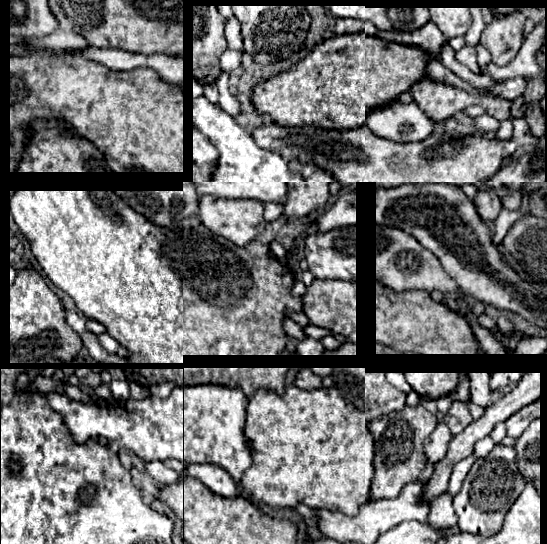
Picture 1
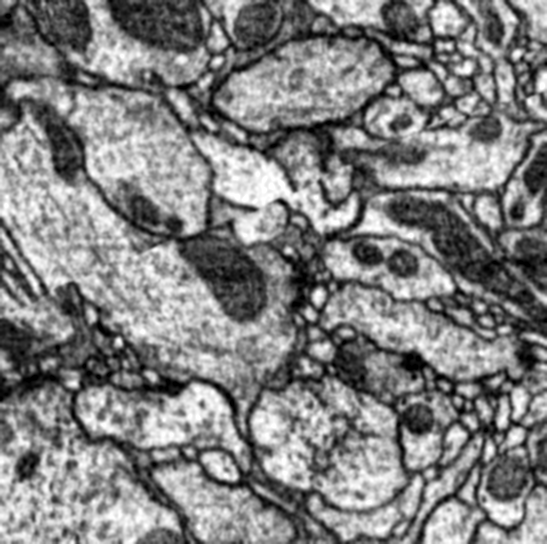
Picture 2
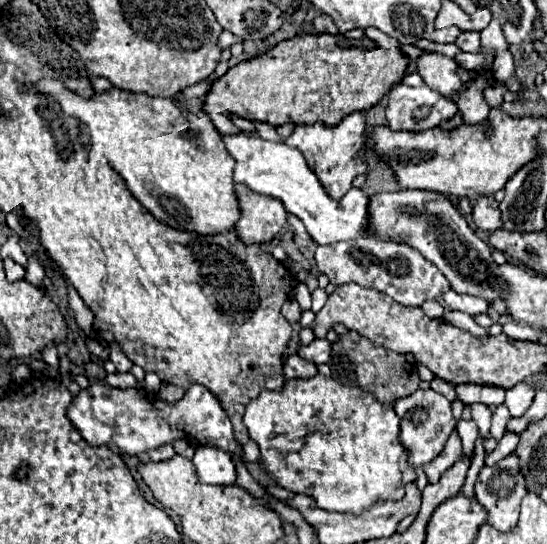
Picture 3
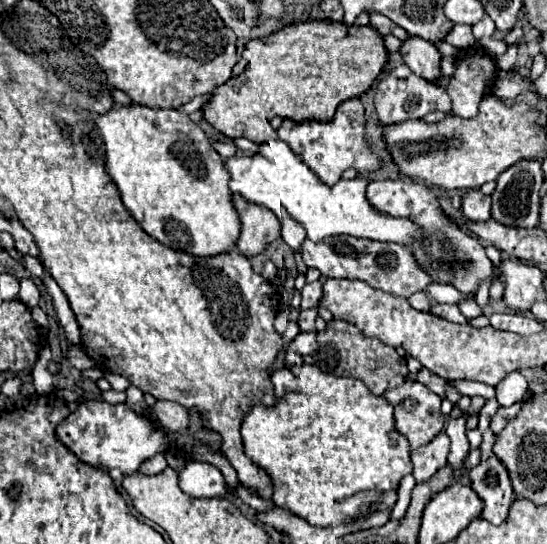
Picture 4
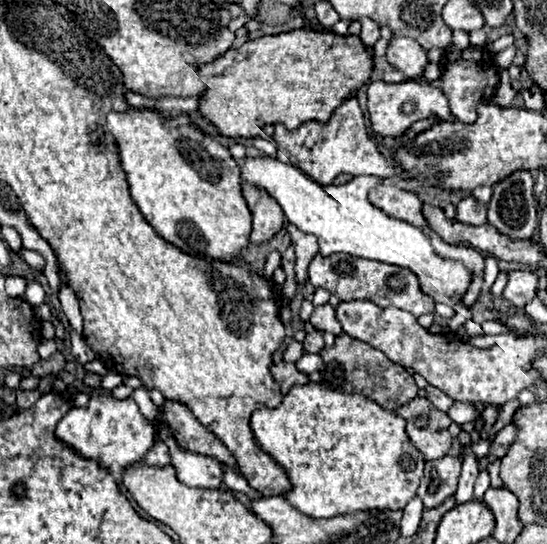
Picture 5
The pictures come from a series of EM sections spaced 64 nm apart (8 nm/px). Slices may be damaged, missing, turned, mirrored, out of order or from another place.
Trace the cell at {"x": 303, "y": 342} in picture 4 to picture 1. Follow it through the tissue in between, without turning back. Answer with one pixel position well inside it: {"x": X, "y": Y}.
{"x": 309, "y": 350}

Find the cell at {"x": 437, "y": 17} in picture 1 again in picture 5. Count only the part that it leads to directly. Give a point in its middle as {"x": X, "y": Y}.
{"x": 458, "y": 12}

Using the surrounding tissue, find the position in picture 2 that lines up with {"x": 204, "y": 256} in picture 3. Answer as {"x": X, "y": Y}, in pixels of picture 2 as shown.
{"x": 207, "y": 255}

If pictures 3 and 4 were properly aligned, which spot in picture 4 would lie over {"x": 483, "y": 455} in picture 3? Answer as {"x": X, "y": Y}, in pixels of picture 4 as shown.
{"x": 472, "y": 447}

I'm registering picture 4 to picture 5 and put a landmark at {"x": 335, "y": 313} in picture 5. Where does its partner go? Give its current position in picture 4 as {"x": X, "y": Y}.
{"x": 325, "y": 294}

